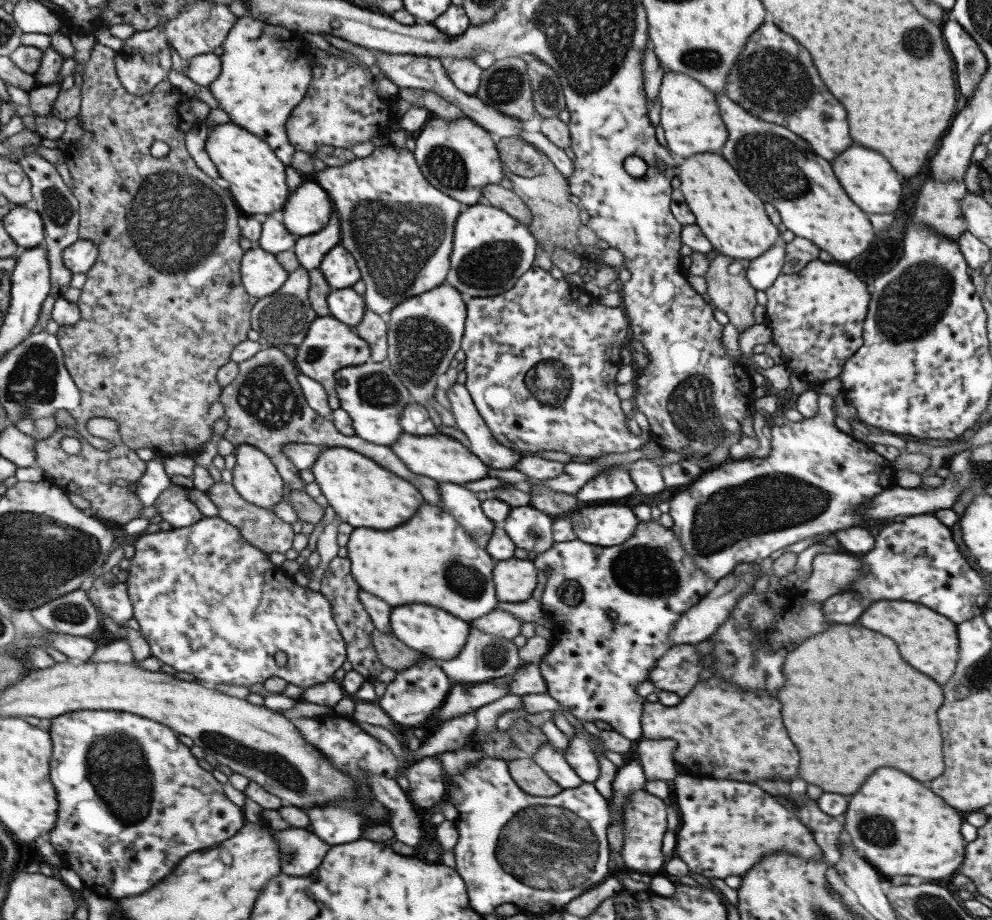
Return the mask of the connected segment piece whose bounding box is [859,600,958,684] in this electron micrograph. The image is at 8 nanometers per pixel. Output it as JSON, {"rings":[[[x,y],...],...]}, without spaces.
{"rings":[[[875,602],[863,614],[859,616],[859,624],[881,632],[887,638],[893,638],[893,642],[899,648],[901,658],[919,670],[921,674],[929,676],[937,684],[945,684],[957,664],[957,634],[955,624],[933,610],[927,610],[925,606],[919,606],[915,602]]]}

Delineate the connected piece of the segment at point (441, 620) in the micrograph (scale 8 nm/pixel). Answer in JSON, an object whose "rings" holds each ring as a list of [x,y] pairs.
{"rings":[[[407,604],[394,606],[389,613],[390,630],[403,645],[419,652],[422,656],[438,662],[453,660],[465,645],[470,625],[447,611],[425,606],[425,604]]]}

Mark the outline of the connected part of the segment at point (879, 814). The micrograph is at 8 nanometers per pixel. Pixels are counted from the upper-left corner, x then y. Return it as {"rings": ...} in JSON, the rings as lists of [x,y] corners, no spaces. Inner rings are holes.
{"rings":[[[879,768],[861,784],[857,794],[847,804],[845,810],[845,832],[851,844],[863,852],[863,858],[885,876],[919,876],[923,880],[939,880],[951,876],[963,860],[963,838],[959,834],[961,816],[947,806],[939,796],[929,792],[925,786],[909,778],[895,768]]]}

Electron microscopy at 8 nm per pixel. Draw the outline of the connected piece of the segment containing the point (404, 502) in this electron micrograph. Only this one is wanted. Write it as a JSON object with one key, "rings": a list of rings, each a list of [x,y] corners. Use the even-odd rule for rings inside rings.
{"rings":[[[323,448],[309,469],[327,504],[341,522],[347,522],[353,528],[365,526],[375,530],[389,530],[411,518],[411,514],[423,502],[419,492],[409,482],[383,470],[373,460],[353,450]]]}

